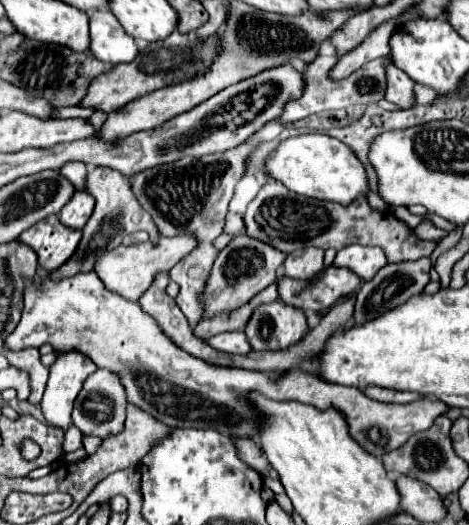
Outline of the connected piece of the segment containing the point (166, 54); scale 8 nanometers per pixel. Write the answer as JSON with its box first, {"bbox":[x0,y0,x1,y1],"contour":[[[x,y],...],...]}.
{"bbox":[79,30,217,114],"contour":[[[173,30],[173,34],[169,38],[147,44],[147,48],[141,50],[133,62],[113,66],[111,70],[93,78],[89,88],[87,88],[85,98],[79,102],[79,106],[93,108],[93,110],[109,114],[113,110],[123,108],[133,98],[155,92],[155,90],[159,90],[163,86],[169,86],[169,84],[189,80],[189,78],[205,72],[215,54],[217,54],[217,34],[207,38],[205,42],[197,42],[195,32],[181,34],[179,30]]]}

